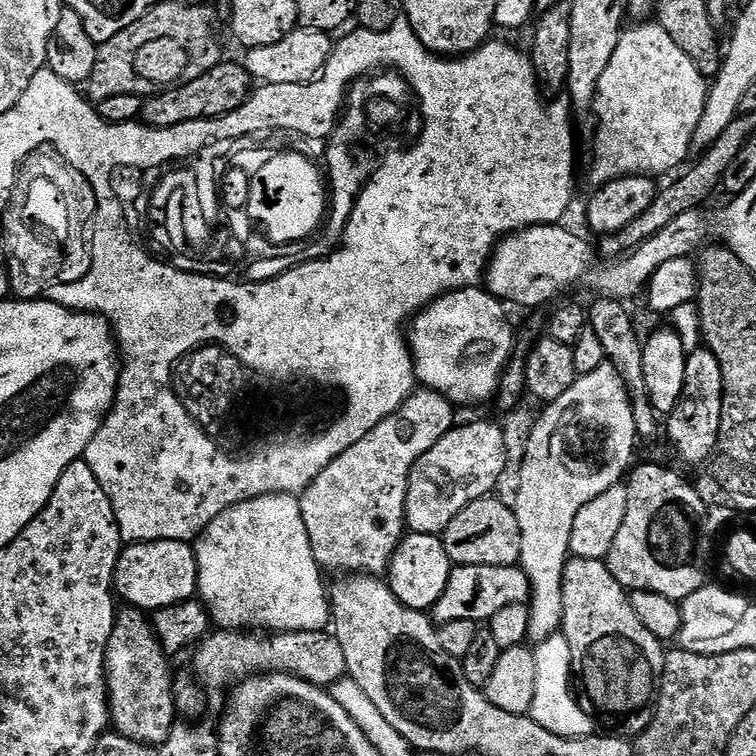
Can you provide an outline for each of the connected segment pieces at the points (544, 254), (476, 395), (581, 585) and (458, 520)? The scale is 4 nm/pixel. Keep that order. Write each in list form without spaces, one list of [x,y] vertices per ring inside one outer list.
[[[697,210],[694,212],[687,212],[686,214],[681,214],[679,218],[674,218],[674,222],[670,222],[670,226],[665,226],[663,230],[658,230],[658,234],[654,234],[654,238],[650,238],[646,242],[642,242],[640,245],[638,245],[638,247],[636,247],[636,249],[634,249],[634,251],[627,253],[611,262],[605,263],[603,265],[605,268],[592,268],[592,252],[594,256],[593,245],[591,248],[591,246],[588,245],[582,237],[575,236],[575,234],[572,233],[570,229],[564,228],[565,226],[561,226],[560,224],[547,224],[546,226],[534,226],[533,228],[524,228],[520,232],[514,232],[510,236],[505,236],[504,239],[501,240],[495,248],[493,248],[492,259],[488,262],[488,270],[486,273],[486,285],[488,284],[489,290],[492,291],[493,294],[496,295],[497,298],[500,300],[509,300],[510,303],[517,304],[517,306],[520,308],[530,308],[529,310],[540,310],[544,308],[542,307],[543,304],[549,303],[548,305],[551,305],[553,301],[555,301],[557,298],[560,298],[555,298],[555,296],[560,296],[563,294],[563,292],[570,291],[571,288],[575,286],[575,284],[582,283],[583,280],[587,278],[587,276],[589,282],[592,283],[593,286],[601,292],[601,294],[599,295],[603,297],[605,301],[629,302],[628,300],[634,299],[635,296],[643,290],[644,283],[646,283],[647,280],[650,279],[653,275],[648,284],[648,292],[646,294],[648,298],[648,304],[654,311],[660,314],[664,314],[664,316],[666,316],[671,314],[674,309],[678,308],[678,306],[689,304],[695,299],[696,290],[698,287],[698,270],[693,261],[691,263],[688,259],[683,258],[683,256],[690,255],[692,251],[694,251],[693,253],[695,253],[697,251],[696,243],[698,243],[699,240],[702,239],[703,236],[706,235],[708,232],[707,226],[704,225],[704,216],[702,213],[703,211]]]
[[[477,286],[444,292],[413,317],[406,336],[417,383],[442,393],[453,406],[491,401],[513,356],[514,337],[508,316],[503,306],[482,289]]]
[[[572,556],[564,568],[562,586],[562,634],[570,646],[572,675],[578,689],[582,710],[591,716],[605,733],[625,738],[635,738],[650,726],[656,713],[656,698],[660,690],[660,679],[664,673],[665,645],[646,626],[642,626],[638,614],[634,614],[629,593],[610,574],[604,560],[587,560]]]
[[[485,498],[482,500],[475,500],[470,502],[459,512],[450,522],[450,526],[444,529],[442,533],[442,539],[444,542],[444,549],[446,554],[452,559],[453,565],[465,564],[466,566],[516,566],[520,562],[520,531],[518,530],[518,518],[515,511],[511,507],[508,508],[502,501],[496,500],[497,498]]]

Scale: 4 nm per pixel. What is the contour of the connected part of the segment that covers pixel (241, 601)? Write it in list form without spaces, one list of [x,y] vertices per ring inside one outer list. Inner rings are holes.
[[[293,493],[260,495],[228,507],[211,520],[210,526],[197,537],[194,547],[198,562],[197,593],[217,629],[322,632],[329,627],[331,599],[322,580],[323,571],[314,558],[300,501]]]

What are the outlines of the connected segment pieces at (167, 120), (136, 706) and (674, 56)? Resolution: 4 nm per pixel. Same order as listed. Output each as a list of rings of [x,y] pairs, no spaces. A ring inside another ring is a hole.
[[[222,62],[214,66],[214,70],[202,74],[202,78],[194,78],[194,82],[180,84],[177,88],[166,88],[155,96],[147,97],[140,109],[139,119],[149,128],[169,128],[182,122],[216,120],[241,108],[248,101],[253,88],[254,81],[243,63]]]
[[[121,607],[116,613],[116,625],[110,634],[104,659],[108,710],[115,731],[149,746],[163,744],[168,737],[168,729],[178,720],[172,693],[174,671],[168,660],[169,653],[160,645],[151,619],[139,608]]]
[[[658,22],[641,24],[621,33],[618,49],[599,78],[592,111],[598,130],[590,170],[596,188],[628,176],[656,178],[676,169],[691,153],[692,136],[705,110],[706,77]]]

